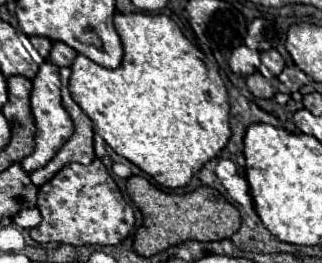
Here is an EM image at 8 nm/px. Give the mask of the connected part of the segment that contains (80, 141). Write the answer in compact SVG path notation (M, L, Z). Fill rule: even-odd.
M60 68L60 80L62 80L62 104L64 104L64 110L70 114L70 118L74 122L74 134L44 168L30 172L30 180L36 186L42 186L44 182L48 182L56 172L60 172L70 162L90 164L96 158L92 120L80 110L80 106L70 98L70 92L68 92L70 68Z

